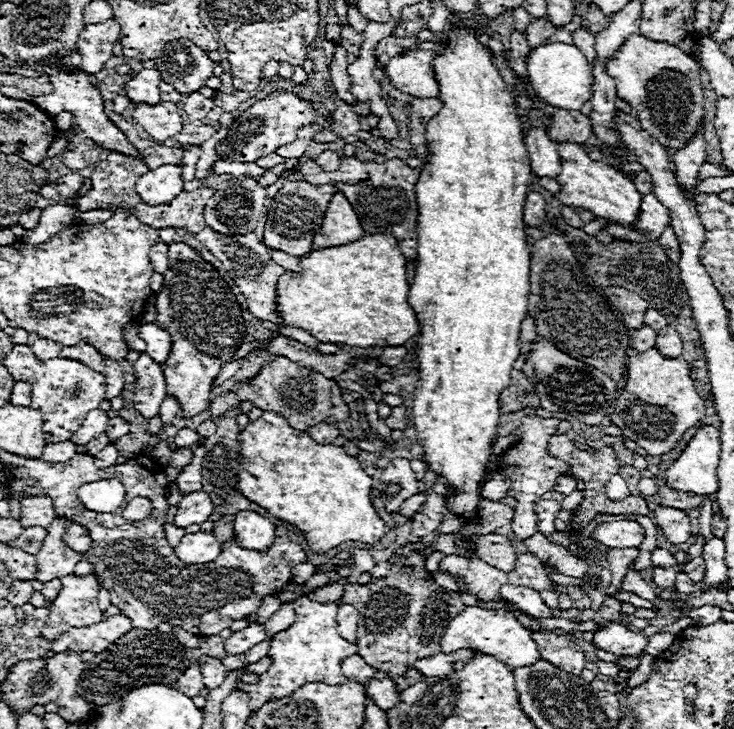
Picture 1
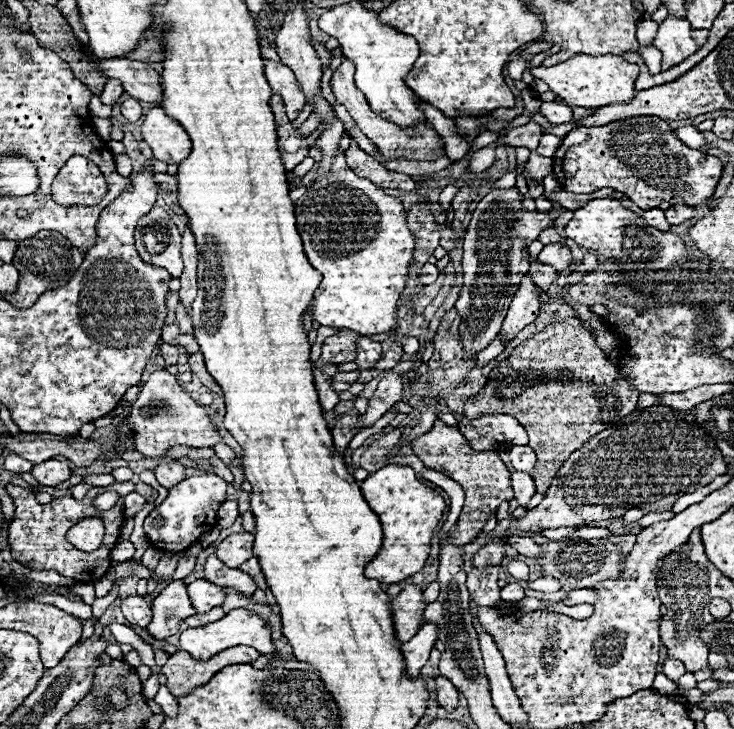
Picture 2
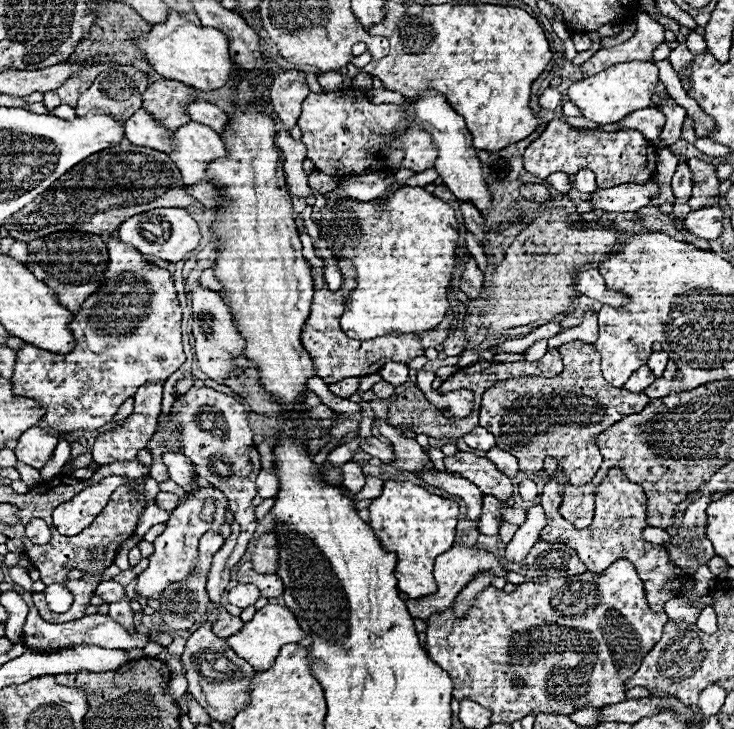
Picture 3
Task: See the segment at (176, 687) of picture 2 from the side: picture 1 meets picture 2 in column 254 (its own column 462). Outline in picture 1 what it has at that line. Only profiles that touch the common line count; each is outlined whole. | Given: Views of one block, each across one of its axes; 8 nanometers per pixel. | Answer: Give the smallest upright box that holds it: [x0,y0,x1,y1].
[414,650,474,678]

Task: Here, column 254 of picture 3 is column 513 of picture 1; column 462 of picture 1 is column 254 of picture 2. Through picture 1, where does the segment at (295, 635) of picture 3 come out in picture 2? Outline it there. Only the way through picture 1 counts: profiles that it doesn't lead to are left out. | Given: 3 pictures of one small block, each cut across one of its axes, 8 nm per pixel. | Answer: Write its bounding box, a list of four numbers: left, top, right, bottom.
[180,608,276,660]

